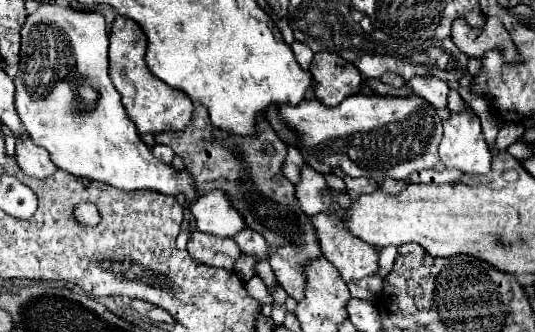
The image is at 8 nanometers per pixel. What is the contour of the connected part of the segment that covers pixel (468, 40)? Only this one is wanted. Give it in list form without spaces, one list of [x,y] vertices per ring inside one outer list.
[[[459,18],[453,22],[451,40],[469,58],[483,58],[487,50],[497,48],[505,54],[505,62],[517,62],[517,48],[499,18],[487,18],[483,28],[471,28],[465,18]]]

